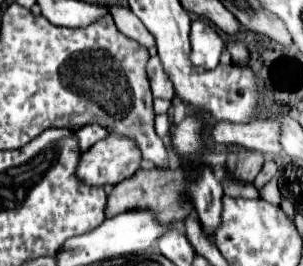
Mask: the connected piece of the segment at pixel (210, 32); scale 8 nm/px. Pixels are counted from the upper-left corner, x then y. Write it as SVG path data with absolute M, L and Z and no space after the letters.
M203 19L191 23L191 63L203 69L215 69L223 51L223 39L215 27Z

